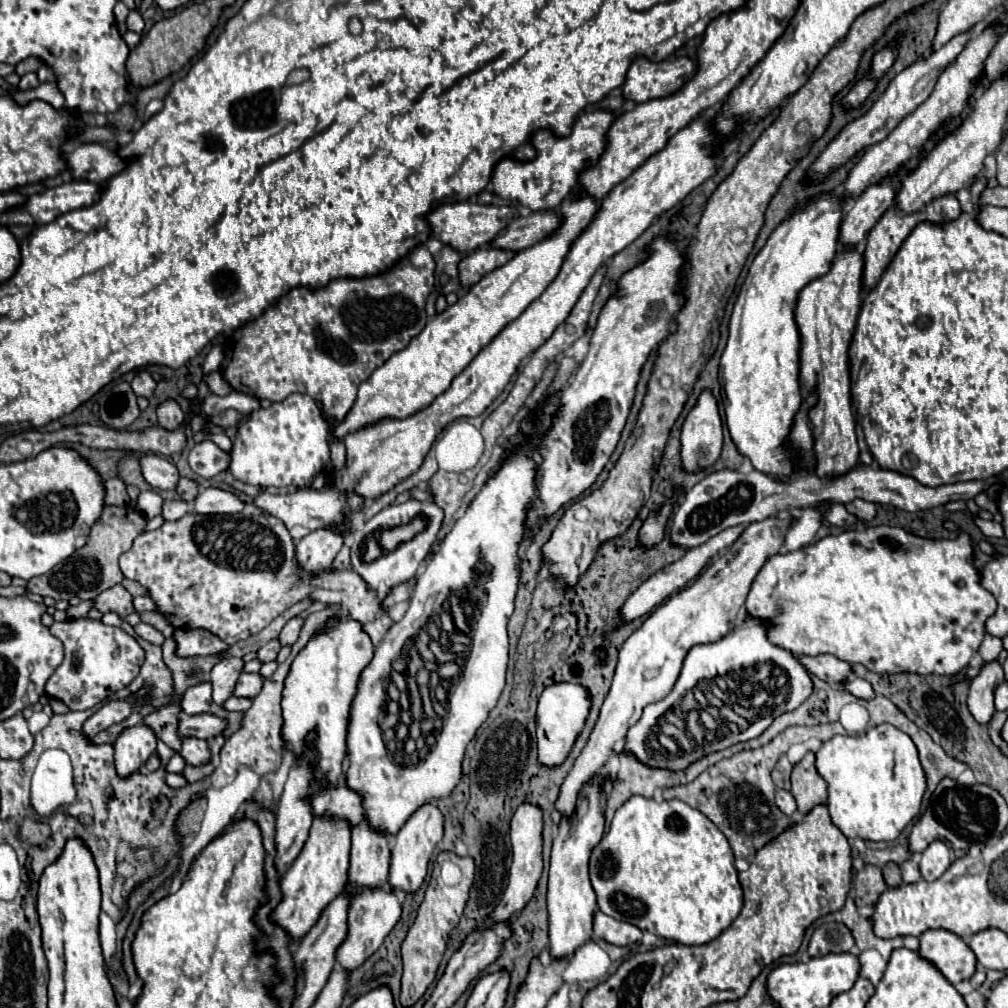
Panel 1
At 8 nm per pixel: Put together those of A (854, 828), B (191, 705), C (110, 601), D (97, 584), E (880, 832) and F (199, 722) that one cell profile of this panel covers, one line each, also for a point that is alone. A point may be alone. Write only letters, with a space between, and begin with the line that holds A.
A E
B
C
D
F

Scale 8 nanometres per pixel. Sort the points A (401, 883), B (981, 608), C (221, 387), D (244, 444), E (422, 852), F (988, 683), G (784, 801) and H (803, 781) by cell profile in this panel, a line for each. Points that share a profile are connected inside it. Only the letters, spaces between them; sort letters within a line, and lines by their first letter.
A E
B
C
D
F
G
H

